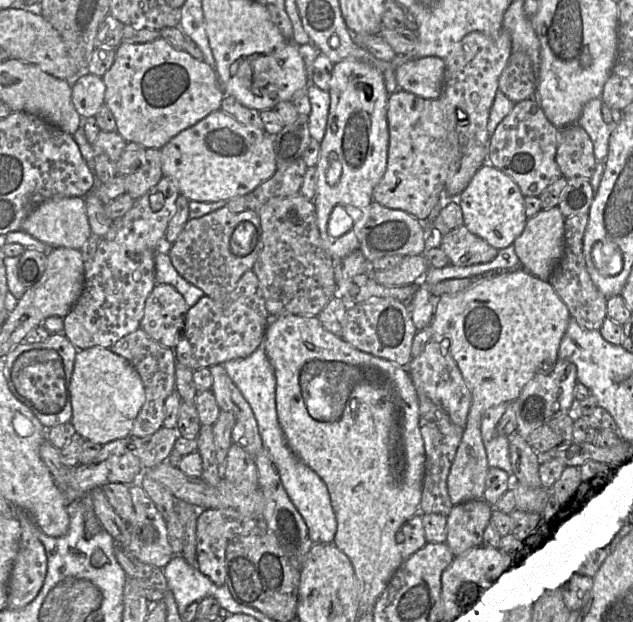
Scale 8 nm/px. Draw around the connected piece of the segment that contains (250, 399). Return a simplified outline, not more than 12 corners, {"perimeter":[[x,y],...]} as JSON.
{"perimeter":[[264,344],[221,365],[250,405],[263,449],[313,544],[334,543],[337,520],[320,477],[278,423]]}

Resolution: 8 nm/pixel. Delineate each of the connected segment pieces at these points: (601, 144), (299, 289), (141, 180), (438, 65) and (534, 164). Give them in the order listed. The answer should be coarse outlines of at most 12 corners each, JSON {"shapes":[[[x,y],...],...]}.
{"shapes":[[[602,98],[587,102],[576,123],[593,143],[597,165],[590,183],[601,183],[614,126],[602,118]],[[314,202],[257,213],[252,270],[270,317],[317,317],[334,297]],[[146,148],[138,169],[125,176],[136,200],[162,177],[161,150]],[[429,56],[396,68],[398,89],[437,99],[444,60]],[[537,99],[516,103],[488,163],[524,197],[563,177],[559,131]]]}

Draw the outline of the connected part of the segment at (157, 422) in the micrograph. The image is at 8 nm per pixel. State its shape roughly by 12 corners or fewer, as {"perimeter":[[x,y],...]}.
{"perimeter":[[141,328],[109,349],[135,368],[145,402],[130,435],[163,426],[175,391],[173,349]]}

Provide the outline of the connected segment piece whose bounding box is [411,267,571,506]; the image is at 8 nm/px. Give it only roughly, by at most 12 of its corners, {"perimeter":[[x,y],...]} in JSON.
{"perimeter":[[522,267],[436,298],[412,358],[447,340],[472,393],[448,476],[484,497],[483,414],[554,368],[571,320]]}

